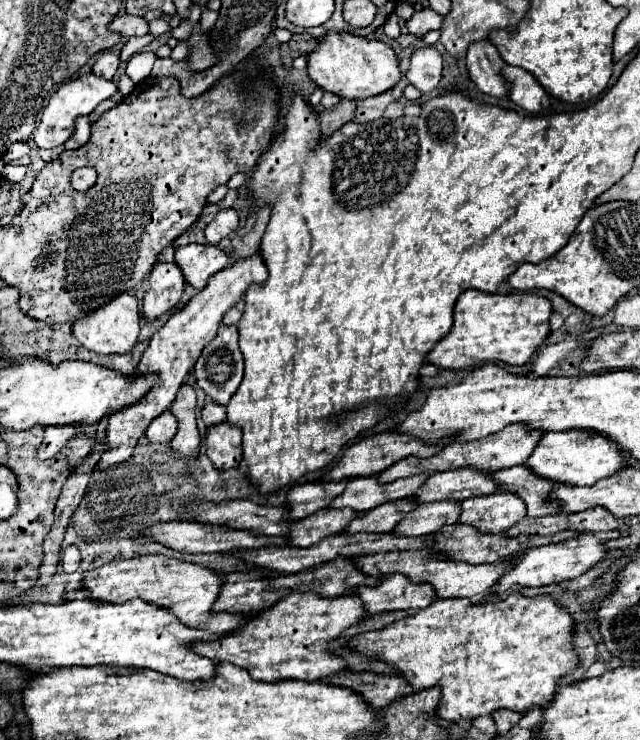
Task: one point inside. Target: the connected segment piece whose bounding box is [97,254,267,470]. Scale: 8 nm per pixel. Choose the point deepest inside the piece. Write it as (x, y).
(174, 349)

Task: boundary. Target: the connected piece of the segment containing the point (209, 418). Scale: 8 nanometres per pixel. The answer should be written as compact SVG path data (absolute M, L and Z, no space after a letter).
M207 402L205 406L203 406L203 410L201 410L201 418L203 418L203 422L205 422L205 426L211 426L211 424L219 424L219 422L223 422L225 420L225 406L217 406L215 402Z

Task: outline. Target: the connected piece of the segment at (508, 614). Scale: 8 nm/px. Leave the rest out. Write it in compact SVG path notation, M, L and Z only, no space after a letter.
M511 594L495 604L471 604L467 600L463 602L463 598L435 598L425 610L417 610L413 616L405 616L383 630L355 636L347 646L367 658L381 660L397 668L415 690L439 686L441 698L435 714L443 720L455 722L459 718L473 720L477 716L489 716L501 708L527 712L531 706L547 706L557 690L557 680L579 666L571 648L571 628L571 616L549 596L525 598L521 594Z

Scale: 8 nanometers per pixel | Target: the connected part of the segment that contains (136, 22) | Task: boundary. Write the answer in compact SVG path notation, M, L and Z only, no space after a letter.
M119 14L113 18L113 22L109 24L109 28L121 36L145 36L149 32L149 26L145 22L145 18L139 16L129 16L129 14Z

